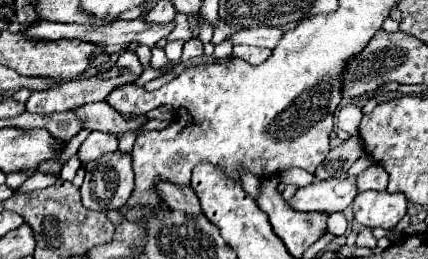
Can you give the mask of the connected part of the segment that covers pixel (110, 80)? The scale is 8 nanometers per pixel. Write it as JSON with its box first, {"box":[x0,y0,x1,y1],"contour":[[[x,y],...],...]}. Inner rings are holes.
{"box":[25,52,143,114],"contour":[[[125,52],[123,56],[119,56],[117,64],[107,72],[107,74],[101,74],[101,76],[93,76],[93,78],[85,78],[85,80],[69,80],[69,82],[63,82],[59,84],[57,88],[51,88],[47,92],[33,92],[31,98],[27,100],[25,104],[25,110],[31,112],[31,114],[53,114],[53,112],[65,112],[65,110],[71,110],[71,108],[77,108],[81,104],[89,104],[89,102],[101,102],[107,98],[107,94],[117,88],[117,86],[123,86],[127,82],[133,82],[135,78],[139,78],[143,72],[141,68],[141,62],[137,58],[135,52]],[[119,68],[125,68],[127,72],[119,72]]]}

